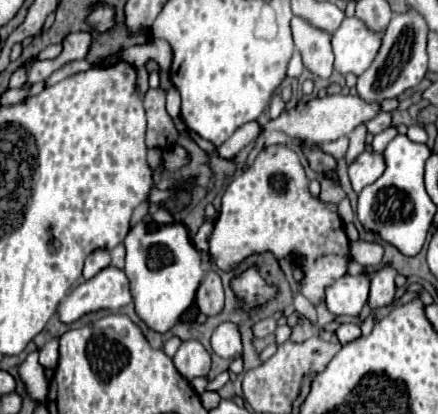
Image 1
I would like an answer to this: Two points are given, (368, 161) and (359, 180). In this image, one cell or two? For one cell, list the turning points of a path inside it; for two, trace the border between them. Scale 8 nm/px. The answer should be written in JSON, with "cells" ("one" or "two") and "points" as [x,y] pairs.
{"cells":"one","points":[[361,171]]}

